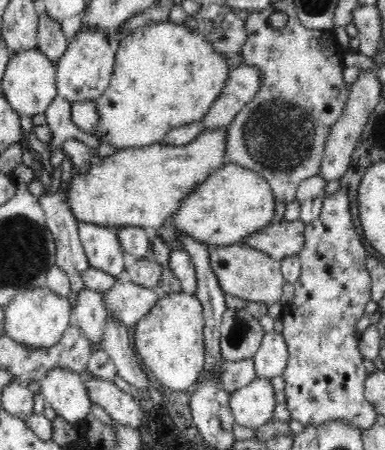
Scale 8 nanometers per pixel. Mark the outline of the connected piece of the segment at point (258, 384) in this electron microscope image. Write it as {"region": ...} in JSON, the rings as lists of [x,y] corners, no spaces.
{"region":[[[257,377],[248,385],[231,392],[229,406],[235,422],[248,428],[258,428],[273,419],[275,391],[268,378]]]}

